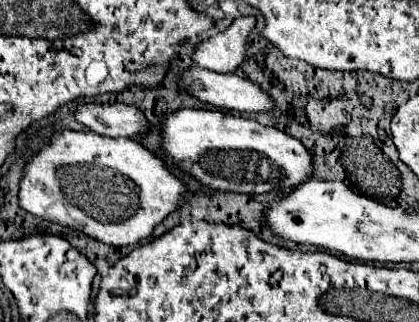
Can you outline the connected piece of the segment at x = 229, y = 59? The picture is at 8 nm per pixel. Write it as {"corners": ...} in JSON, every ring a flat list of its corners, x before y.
{"corners":[[254,16,236,18,224,32,218,32,198,44,192,60,196,66,214,72,236,72,236,68,248,58,250,32,256,26]]}

